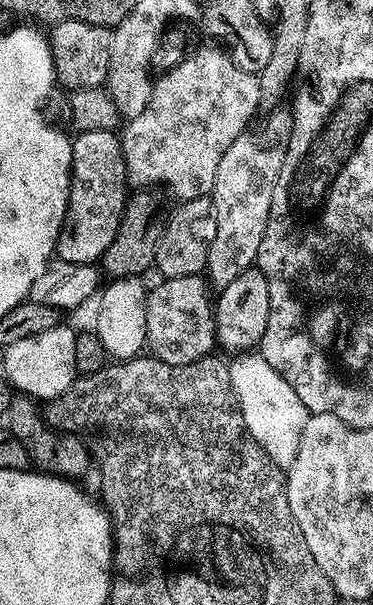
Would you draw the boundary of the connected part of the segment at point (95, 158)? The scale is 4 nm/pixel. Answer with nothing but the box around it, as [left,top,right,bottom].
[56,130,131,264]

